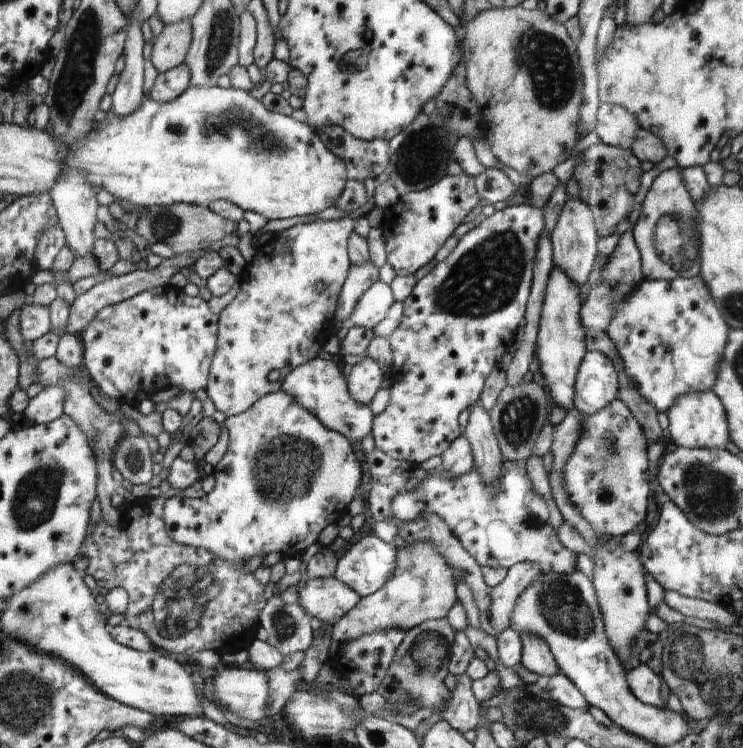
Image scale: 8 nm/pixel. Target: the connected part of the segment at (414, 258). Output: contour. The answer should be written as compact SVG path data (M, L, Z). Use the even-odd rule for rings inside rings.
M464 172L445 176L424 191L399 196L398 201L385 210L379 226L385 238L387 268L398 276L406 276L432 262L434 254L454 234L458 224L478 204L478 200L480 193L474 188L474 177Z

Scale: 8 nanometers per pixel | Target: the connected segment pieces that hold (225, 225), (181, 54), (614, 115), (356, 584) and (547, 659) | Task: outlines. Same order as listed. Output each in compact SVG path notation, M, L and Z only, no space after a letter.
M190 203L148 207L147 211L135 223L136 234L146 238L151 245L163 242L177 254L204 250L210 247L213 242L230 233L237 236L237 223L218 216L208 206L199 207Z
M191 20L164 25L162 32L151 43L151 61L159 73L185 62L191 43Z
M610 103L599 104L594 130L604 144L631 148L640 128L636 117L627 108Z
M375 534L358 540L337 562L333 576L364 598L378 590L396 568L396 547Z
M526 633L519 635L523 644L521 665L524 668L538 674L543 680L560 671L549 644L542 637Z

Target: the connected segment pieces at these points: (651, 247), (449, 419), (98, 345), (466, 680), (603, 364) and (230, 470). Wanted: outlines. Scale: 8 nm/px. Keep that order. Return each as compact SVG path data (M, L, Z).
M680 167L662 171L654 178L642 203L639 218L632 227L633 237L640 251L641 271L644 279L672 280L678 277L701 276L701 264L698 261L701 259L702 251L699 247L697 208L688 188L686 188Z
M512 205L503 210L495 211L491 216L486 217L474 229L467 232L459 239L457 247L448 257L422 277L414 285L412 292L403 300L404 312L402 313L398 328L389 336L390 348L392 351L392 368L396 382L389 387L390 400L386 409L373 420L372 434L375 447L385 452L390 458L397 461L409 462L420 465L432 456L441 456L460 436L458 428L458 416L464 408L468 408L480 398L484 383L488 375L496 368L496 364L502 360L508 346L514 342L514 334L520 324L524 324L524 312L527 311L526 302L532 292L533 270L536 251L540 244L540 238L544 232L544 208L534 208L532 205Z
M170 286L143 290L115 305L106 305L83 330L82 368L101 394L119 405L124 402L138 406L146 395L178 386L182 391L204 390L210 380L210 368L218 344L219 315L212 314L207 302L198 297L178 294Z
M466 673L456 675L455 678L456 686L441 711L442 718L458 732L475 730L481 716L481 706L472 690L473 680Z
M596 351L586 354L576 380L573 406L584 415L594 414L608 407L619 390L610 357Z
M284 390L262 396L248 411L244 411L239 415L227 416L223 422L228 429L229 441L226 453L213 468L213 475L216 480L214 489L206 493L202 498L171 496L163 504L164 522L166 528L168 528L168 534L178 544L193 544L196 548L202 547L203 550L213 552L214 556L230 563L246 563L254 556L264 558L270 552L280 552L285 558L299 556L308 546L318 542L320 532L328 524L338 522L348 512L348 504L354 500L356 486L358 486L358 482L362 478L362 470L360 470L360 464L358 464L358 460L356 460L356 456L352 452L352 444L342 436L342 433L338 434L333 429L326 428L323 422L318 420L318 417L315 417L308 409L302 408L296 398L284 392Z

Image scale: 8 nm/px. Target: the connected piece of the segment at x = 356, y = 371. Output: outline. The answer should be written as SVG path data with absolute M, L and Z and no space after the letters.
M364 356L362 362L354 365L349 375L349 392L362 405L370 405L370 400L378 392L382 382L380 365Z

